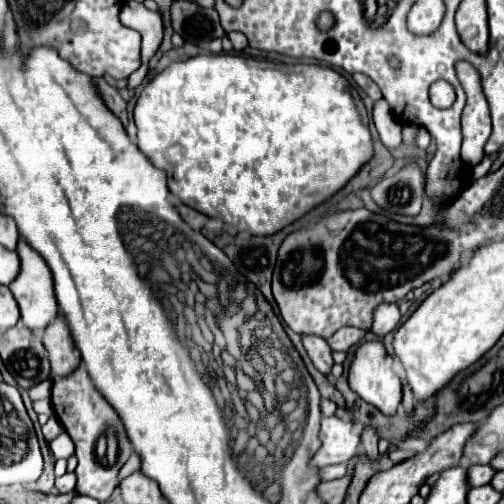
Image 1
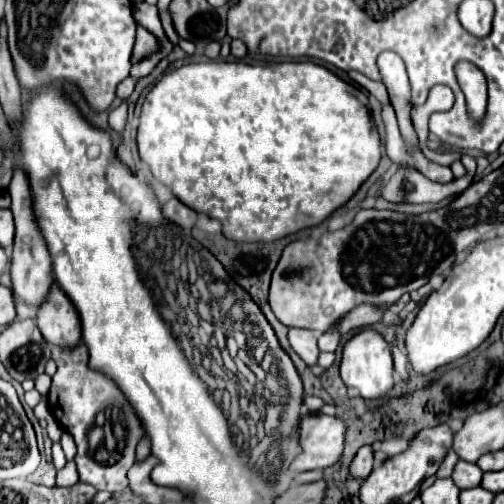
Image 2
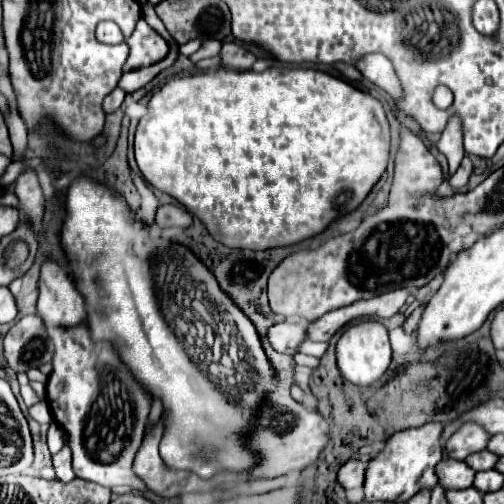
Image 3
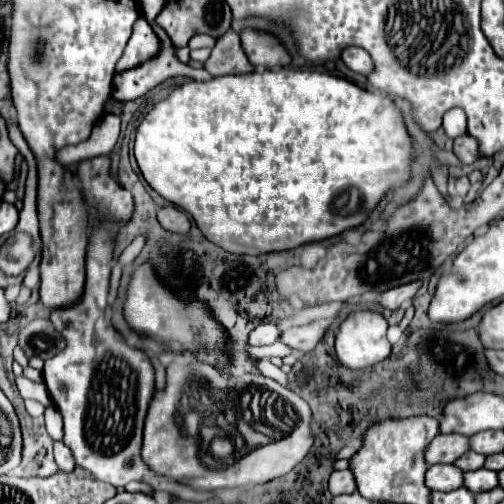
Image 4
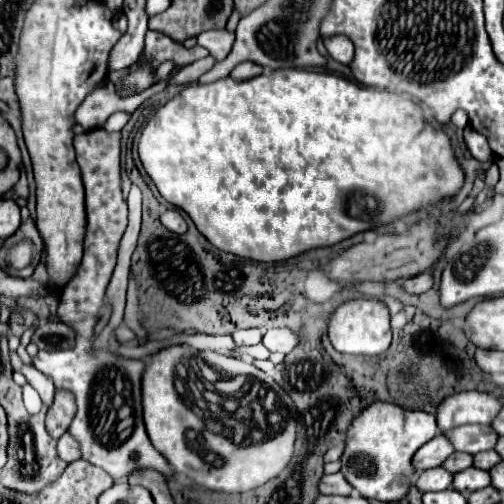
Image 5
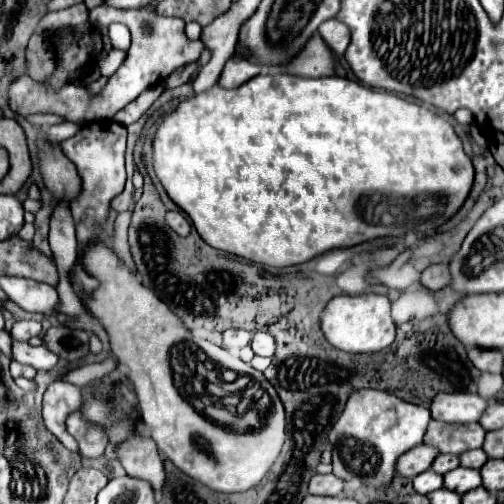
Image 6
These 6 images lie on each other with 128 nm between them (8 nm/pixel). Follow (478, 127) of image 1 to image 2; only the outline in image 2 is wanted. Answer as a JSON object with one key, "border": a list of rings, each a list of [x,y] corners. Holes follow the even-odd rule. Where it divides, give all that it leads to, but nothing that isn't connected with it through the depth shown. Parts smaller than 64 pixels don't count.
{"border":[[[472,62],[456,64],[456,78],[466,96],[469,114],[476,121],[481,121],[486,112],[488,94],[486,94],[486,78]],[[462,154],[461,162],[468,170],[468,176],[464,178],[454,178],[448,184],[438,184],[422,176],[422,172],[416,172],[416,168],[400,166],[394,176],[384,184],[382,188],[382,198],[388,202],[410,202],[410,204],[422,204],[422,202],[440,202],[448,196],[460,194],[474,176],[476,170],[475,159],[468,154]],[[472,162],[472,164],[468,164]]]}

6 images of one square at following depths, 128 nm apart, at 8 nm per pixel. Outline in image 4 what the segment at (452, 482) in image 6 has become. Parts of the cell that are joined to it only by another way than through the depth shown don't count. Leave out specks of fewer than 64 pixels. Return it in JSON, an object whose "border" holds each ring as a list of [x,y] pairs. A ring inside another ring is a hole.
{"border":[[[486,468],[474,470],[474,472],[466,472],[464,474],[464,486],[468,490],[472,490],[474,494],[484,492],[484,490],[492,490],[498,486],[498,474]]]}

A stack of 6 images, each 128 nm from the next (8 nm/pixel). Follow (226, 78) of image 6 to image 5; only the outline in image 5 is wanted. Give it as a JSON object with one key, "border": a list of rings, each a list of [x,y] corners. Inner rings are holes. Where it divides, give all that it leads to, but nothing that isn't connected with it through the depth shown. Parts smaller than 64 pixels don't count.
{"border":[[[240,62],[240,64],[234,66],[234,70],[230,72],[230,78],[234,78],[234,80],[248,80],[248,78],[260,76],[262,72],[264,72],[264,68],[254,62]]]}

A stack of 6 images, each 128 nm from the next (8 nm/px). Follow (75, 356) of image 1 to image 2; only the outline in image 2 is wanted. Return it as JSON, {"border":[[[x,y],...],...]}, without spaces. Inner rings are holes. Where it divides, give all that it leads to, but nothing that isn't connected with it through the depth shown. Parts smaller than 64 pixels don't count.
{"border":[[[58,284],[52,286],[48,294],[48,304],[38,312],[38,328],[44,340],[62,350],[76,348],[80,344],[80,320],[72,302],[58,290]]]}

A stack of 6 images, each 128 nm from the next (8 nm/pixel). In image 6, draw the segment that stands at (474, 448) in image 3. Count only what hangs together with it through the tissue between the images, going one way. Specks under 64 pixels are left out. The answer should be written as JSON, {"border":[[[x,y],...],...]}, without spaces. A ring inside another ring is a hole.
{"border":[[[418,444],[416,448],[408,450],[404,456],[400,456],[400,464],[398,464],[398,474],[400,476],[418,476],[422,472],[426,472],[434,458],[440,454],[440,450],[436,450],[430,444]]]}

